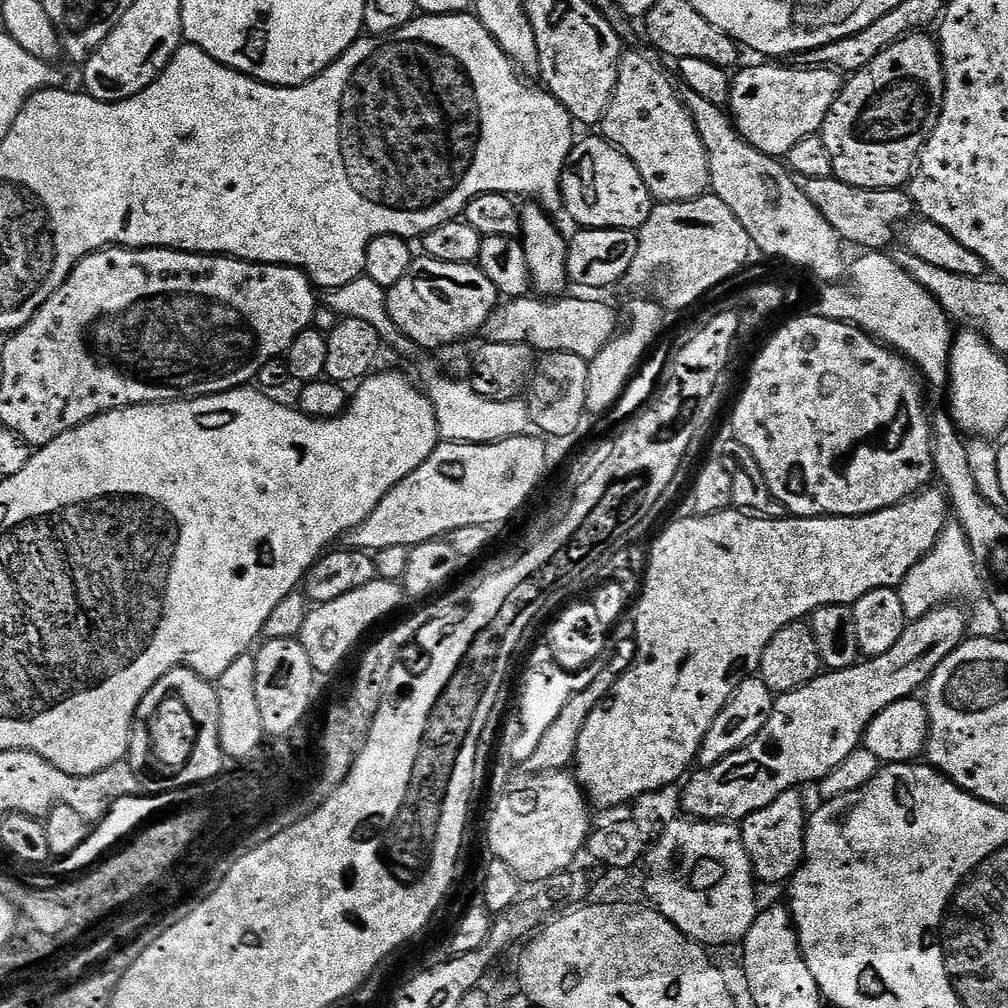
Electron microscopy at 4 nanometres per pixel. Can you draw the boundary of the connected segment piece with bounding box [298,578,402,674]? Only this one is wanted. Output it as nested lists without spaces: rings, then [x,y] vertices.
[[[381,580],[366,582],[358,590],[350,590],[350,594],[342,594],[342,598],[334,598],[334,602],[317,604],[309,607],[306,622],[302,624],[299,642],[310,658],[310,666],[317,674],[332,672],[352,652],[352,647],[375,626],[384,620],[402,601],[402,588],[397,581]]]

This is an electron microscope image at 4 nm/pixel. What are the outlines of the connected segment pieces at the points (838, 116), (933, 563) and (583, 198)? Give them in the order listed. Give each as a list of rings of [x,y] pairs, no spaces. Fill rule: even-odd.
[[[923,31],[911,32],[894,42],[870,66],[851,73],[843,81],[822,135],[826,150],[830,150],[832,174],[835,179],[855,188],[904,188],[912,179],[912,173],[920,159],[920,151],[930,138],[944,105],[944,63],[940,46]]]
[[[955,522],[948,523],[942,530],[936,545],[917,562],[914,570],[910,570],[910,574],[906,574],[906,578],[900,583],[898,591],[902,598],[906,618],[911,622],[930,614],[930,610],[939,608],[941,604],[959,601],[959,596],[970,595],[975,590],[976,583],[981,583],[981,580],[982,572],[981,569],[976,567],[976,559],[970,550],[970,542],[966,538],[966,534],[960,529],[959,524]]]
[[[603,135],[588,136],[585,140],[577,139],[572,146],[572,152],[560,176],[560,194],[562,208],[574,223],[586,228],[621,228],[627,232],[636,232],[650,218],[654,201],[646,182],[642,182],[642,174],[638,174],[638,166],[626,158],[626,154],[619,152]]]

